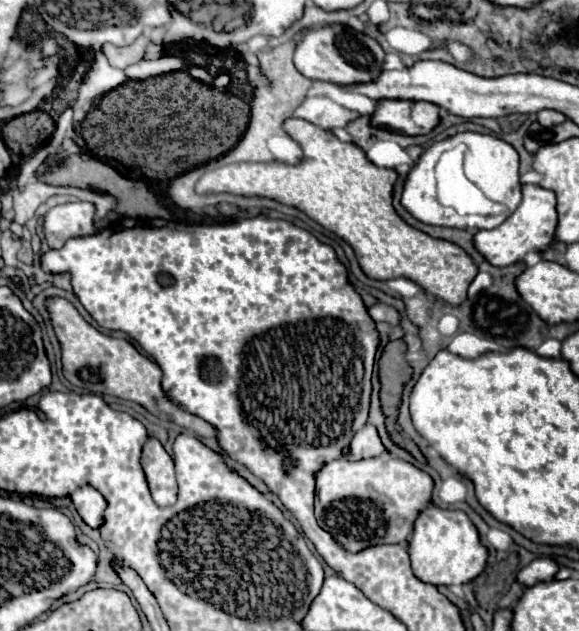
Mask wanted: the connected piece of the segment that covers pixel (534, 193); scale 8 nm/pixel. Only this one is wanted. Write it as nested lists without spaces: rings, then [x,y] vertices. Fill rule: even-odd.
[[[522,185],[522,201],[518,209],[500,227],[490,231],[476,231],[474,245],[492,265],[506,267],[512,265],[514,261],[524,261],[524,257],[530,251],[542,253],[550,249],[552,241],[556,239],[556,227],[558,227],[556,193],[540,185]]]

